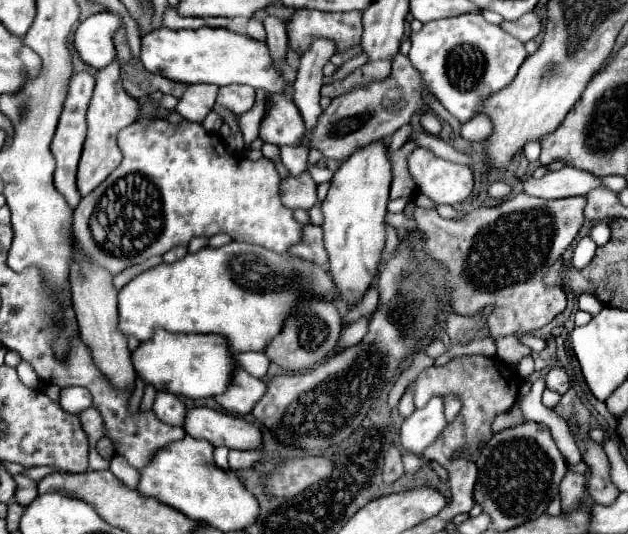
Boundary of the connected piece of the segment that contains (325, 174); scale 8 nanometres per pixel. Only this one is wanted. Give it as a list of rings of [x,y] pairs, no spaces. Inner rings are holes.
[[[314,165],[314,167],[310,167],[308,171],[310,171],[312,179],[314,179],[318,185],[320,185],[320,183],[330,181],[330,179],[332,179],[332,175],[334,175],[334,173],[332,173],[328,167],[316,167],[316,165]]]

